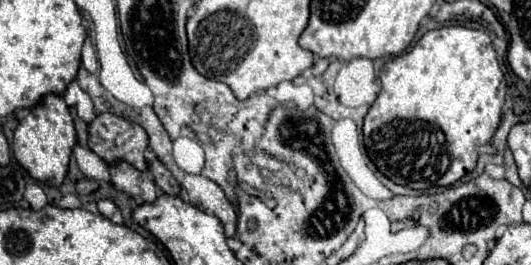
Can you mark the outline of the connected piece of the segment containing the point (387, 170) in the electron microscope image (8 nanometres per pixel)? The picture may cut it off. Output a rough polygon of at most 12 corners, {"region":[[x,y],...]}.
{"region":[[427,32],[381,70],[365,148],[395,184],[473,172],[507,82],[490,33]]}

